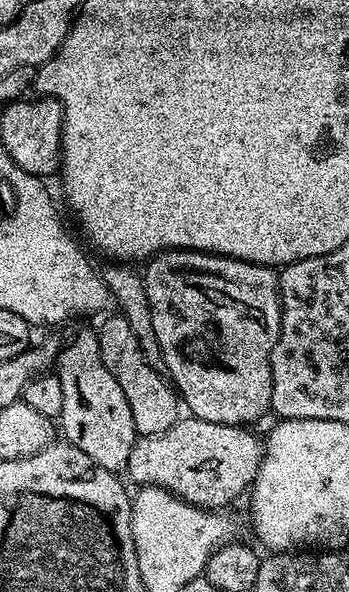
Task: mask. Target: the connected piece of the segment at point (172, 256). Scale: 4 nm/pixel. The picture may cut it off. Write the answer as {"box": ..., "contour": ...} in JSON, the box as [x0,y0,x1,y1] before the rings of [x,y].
{"box":[142,250,280,427],"contour":[[[163,250],[156,257],[147,259],[144,268],[142,277],[146,288],[146,300],[150,304],[154,336],[158,336],[160,351],[164,353],[162,366],[175,386],[176,393],[180,395],[187,413],[194,418],[210,420],[210,424],[243,427],[252,424],[248,422],[258,421],[264,413],[267,415],[272,404],[272,353],[280,339],[280,280],[277,271],[271,266],[259,266],[253,262],[243,262],[237,258],[227,258],[202,250]]]}

